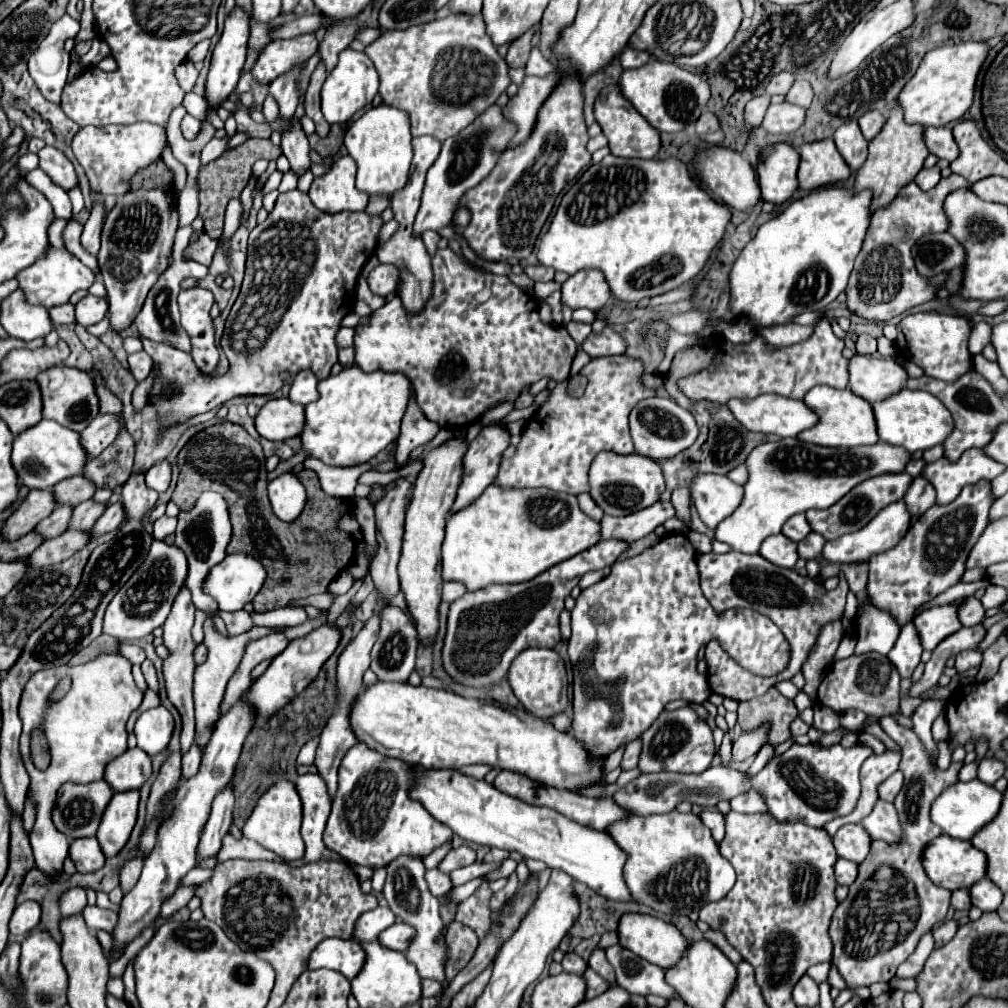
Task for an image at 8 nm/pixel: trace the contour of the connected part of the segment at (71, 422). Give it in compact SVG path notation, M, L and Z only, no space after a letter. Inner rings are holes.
M54 365L46 371L42 371L36 381L42 389L42 403L44 403L44 419L58 421L60 425L72 429L72 431L84 431L88 423L100 413L98 409L98 395L94 387L94 379L88 371L80 371L66 365Z

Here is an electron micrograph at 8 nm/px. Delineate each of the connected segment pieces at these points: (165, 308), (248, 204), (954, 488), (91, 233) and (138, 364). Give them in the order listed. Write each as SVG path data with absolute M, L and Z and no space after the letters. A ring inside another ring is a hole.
M191 225L181 227L177 230L172 251L174 265L168 267L168 269L158 277L158 281L154 283L154 287L148 291L148 297L146 297L140 313L138 313L136 319L134 319L134 323L136 323L136 327L138 327L138 331L140 331L142 337L150 337L150 339L154 339L154 341L170 343L172 347L178 347L180 351L190 351L190 339L186 339L186 331L182 331L180 311L178 311L178 301L176 301L176 299L178 299L178 293L180 293L180 281L182 281L184 277L204 279L204 277L208 275L208 267L206 267L206 265L196 263L196 261L184 261L182 259L182 253L188 246L192 233L193 229Z
M252 176L250 181L248 181L248 185L243 189L240 200L243 205L244 212L242 213L242 217L240 217L240 225L244 225L244 221L248 219L248 211L252 208L252 193L257 183L257 178Z
M970 449L964 451L958 461L948 461L946 457L924 465L920 477L932 483L936 489L936 503L948 505L958 497L964 485L976 483L978 479L994 479L998 477L1006 467L988 455L982 453L982 449Z
M92 207L90 219L86 221L84 231L82 231L82 237L80 237L82 247L88 253L92 253L92 255L98 255L98 251L100 251L100 231L102 231L102 223L104 223L102 207Z
M138 351L138 353L128 355L128 367L130 367L136 381L142 381L150 373L152 365L154 365L154 361L146 351Z

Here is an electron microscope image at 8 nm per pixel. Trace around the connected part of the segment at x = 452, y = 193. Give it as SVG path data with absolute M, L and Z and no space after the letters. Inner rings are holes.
M498 105L488 107L472 125L442 143L442 151L426 177L422 205L414 221L414 237L420 237L428 229L440 231L450 225L462 195L494 169L498 161L494 159L494 143L506 143L506 131L502 131L502 107Z

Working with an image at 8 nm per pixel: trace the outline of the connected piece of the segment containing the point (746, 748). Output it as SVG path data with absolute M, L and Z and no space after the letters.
M760 727L756 733L740 735L732 745L732 761L746 761L750 755L756 755L766 743L766 727Z

